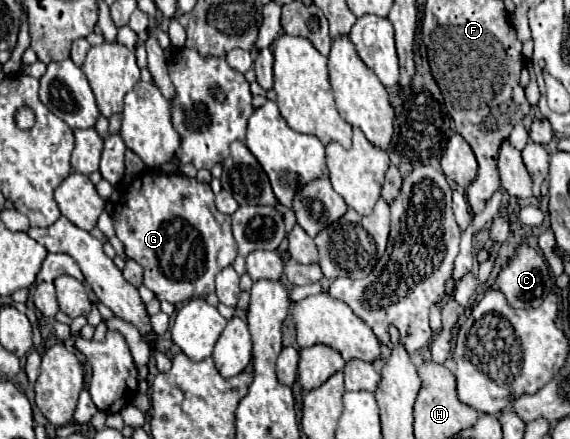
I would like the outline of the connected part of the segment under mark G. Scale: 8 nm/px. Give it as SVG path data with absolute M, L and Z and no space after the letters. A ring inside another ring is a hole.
M145 171L145 173L141 173L141 175L137 175L137 177L133 179L133 183L127 187L127 191L125 191L125 195L123 195L119 207L115 205L113 223L115 223L117 239L123 243L127 257L133 259L133 261L137 261L137 263L143 267L143 285L145 285L147 289L151 289L159 301L169 301L169 303L177 305L177 303L189 301L189 299L193 299L193 297L205 297L205 295L213 293L213 291L215 291L215 277L217 277L217 273L221 273L225 267L229 267L229 265L235 261L235 255L237 255L235 239L233 239L231 233L225 233L225 231L229 229L229 219L225 219L223 223L219 223L219 219L215 219L215 203L213 203L213 199L215 199L215 195L213 195L211 187L205 185L205 183L199 183L197 179L189 179L189 177L181 175L181 173L177 173L177 175L163 175L163 173L159 173L159 171Z

